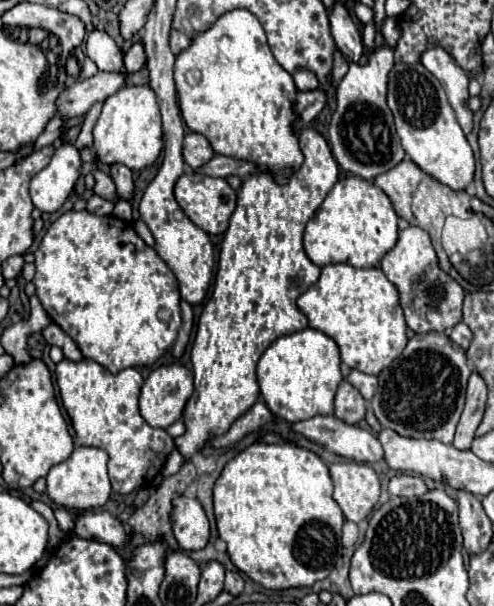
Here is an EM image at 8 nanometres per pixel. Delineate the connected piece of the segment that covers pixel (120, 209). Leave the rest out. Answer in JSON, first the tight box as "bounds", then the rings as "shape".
{"bounds":[113,199,133,223],"shape":[[[119,199],[119,201],[115,203],[113,215],[119,217],[119,219],[123,219],[123,221],[127,221],[127,223],[133,221],[133,219],[131,219],[131,205],[129,205],[125,199]]]}

